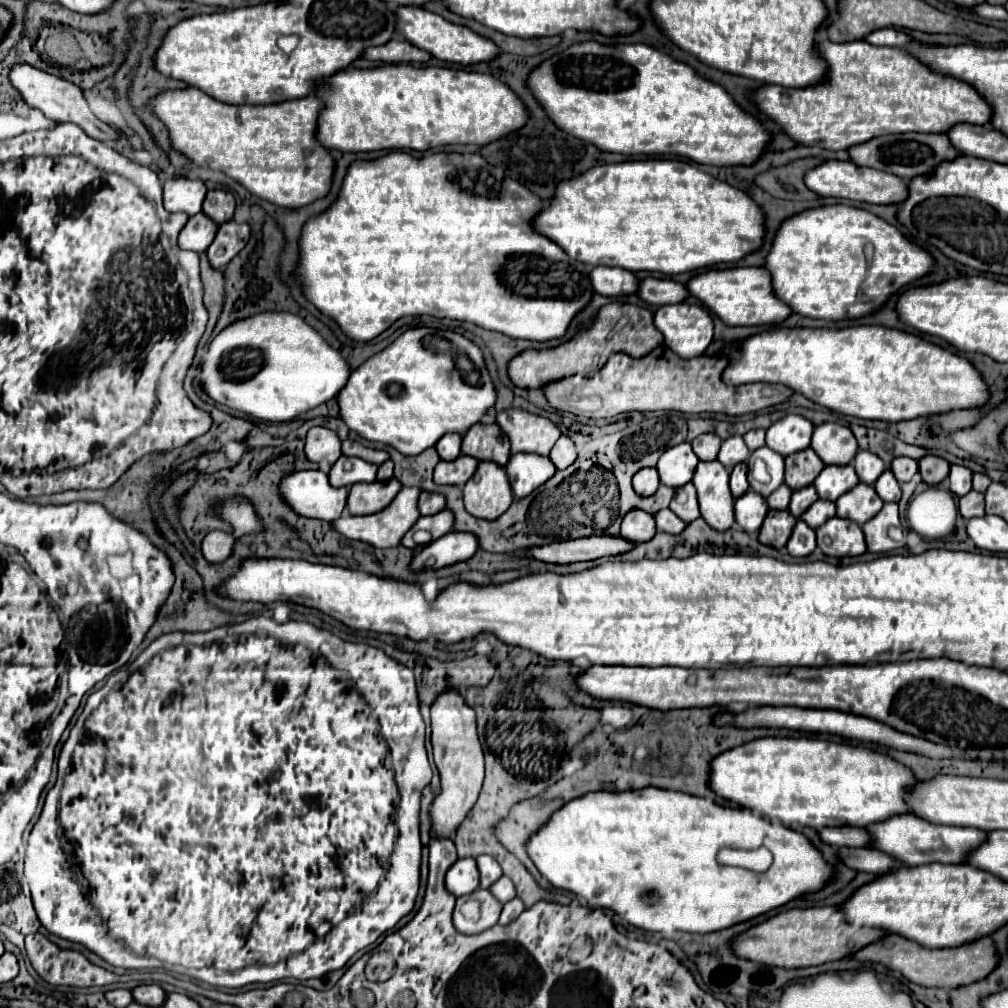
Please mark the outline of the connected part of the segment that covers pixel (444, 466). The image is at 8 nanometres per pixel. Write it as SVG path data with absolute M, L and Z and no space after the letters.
M460 455L454 461L440 461L434 469L434 483L464 485L474 475L476 467L478 467L478 461L468 455Z

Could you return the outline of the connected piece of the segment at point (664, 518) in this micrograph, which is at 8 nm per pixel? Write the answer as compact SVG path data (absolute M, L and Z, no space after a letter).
M662 509L662 511L658 511L658 513L654 515L654 519L656 519L656 525L658 525L662 531L672 533L672 535L684 531L684 527L686 527L686 523L684 523L680 517L676 517L670 509Z

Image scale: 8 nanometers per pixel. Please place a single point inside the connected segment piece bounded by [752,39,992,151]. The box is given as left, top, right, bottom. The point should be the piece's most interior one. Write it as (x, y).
(871, 90)

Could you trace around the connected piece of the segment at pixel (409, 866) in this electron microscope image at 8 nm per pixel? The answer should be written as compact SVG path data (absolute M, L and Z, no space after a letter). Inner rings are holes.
M252 617L244 623L224 625L212 631L166 633L156 641L152 641L148 649L144 649L142 655L138 655L132 667L136 671L130 673L126 683L122 683L118 689L112 689L109 693L105 692L104 686L88 697L83 712L62 746L58 757L57 781L48 791L42 813L28 837L28 845L26 845L28 849L24 857L24 877L28 879L30 885L36 915L40 923L48 929L48 933L84 945L88 951L96 953L114 967L124 967L124 969L164 967L174 978L175 973L178 977L180 971L183 975L188 975L192 981L204 986L232 989L244 987L248 983L272 983L286 977L294 977L302 981L342 969L354 953L372 945L380 935L394 929L396 923L414 909L420 889L420 863L422 863L420 797L424 787L432 779L432 769L424 747L426 725L422 721L418 707L414 675L408 667L394 661L378 647L344 641L334 633L330 633L328 629L318 629L312 623L306 621L276 623L274 619L268 617ZM278 639L292 643L292 647L286 647L286 659L278 659L278 649L276 649Z

